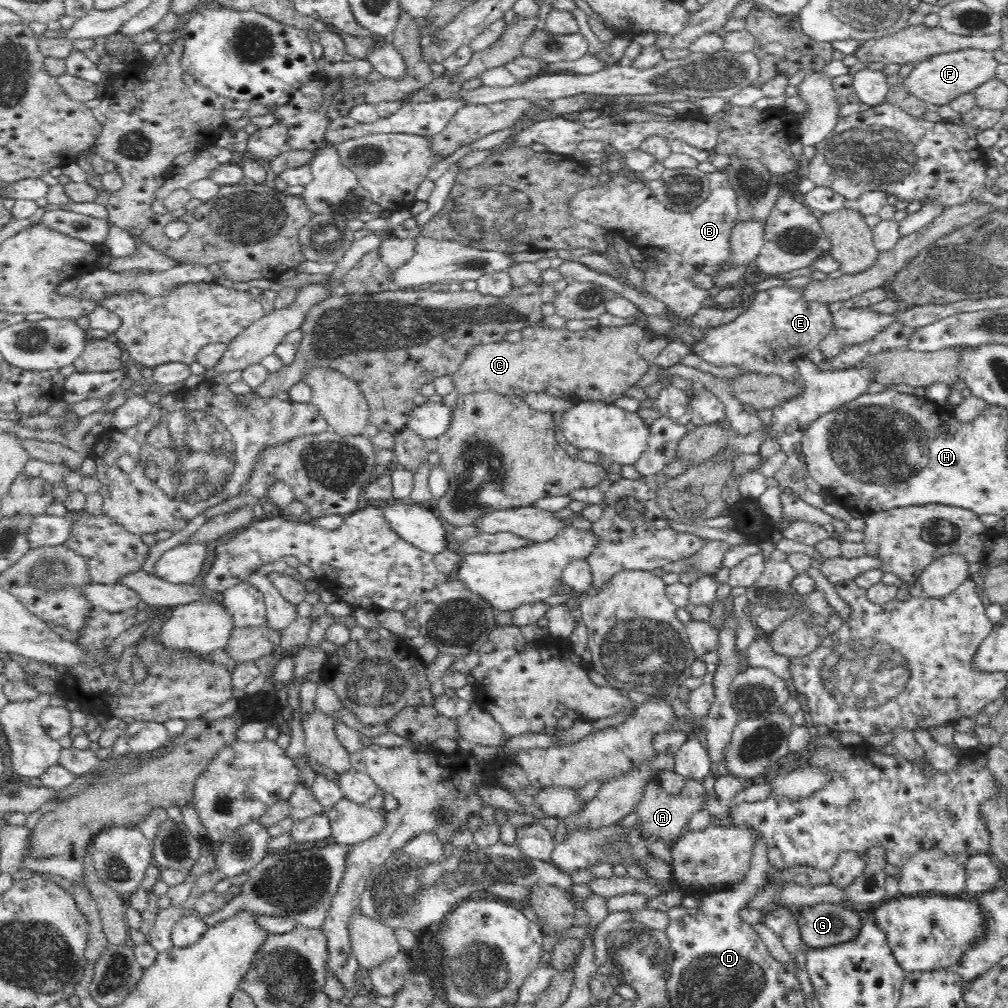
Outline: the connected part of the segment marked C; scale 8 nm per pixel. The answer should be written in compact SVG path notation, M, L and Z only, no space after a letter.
M633 323L627 326L601 326L589 330L568 330L561 328L527 327L522 330L522 339L511 343L506 340L477 344L470 347L460 368L451 375L456 391L461 395L485 390L495 390L505 395L523 397L530 391L545 391L548 386L556 386L563 395L576 394L581 401L590 399L604 402L614 402L624 396L631 387L635 386L640 378L646 374L649 362L639 355L638 343L649 334L645 325Z

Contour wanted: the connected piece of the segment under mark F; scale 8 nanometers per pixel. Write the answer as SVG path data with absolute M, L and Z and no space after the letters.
M964 49L946 54L938 54L935 57L922 61L915 66L911 73L902 79L904 87L914 96L922 99L928 105L948 105L958 96L968 94L982 86L988 80L996 76L999 63L994 59L993 53L980 49Z

